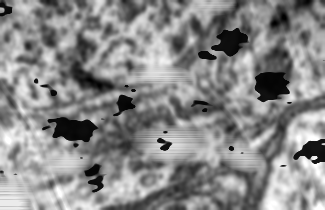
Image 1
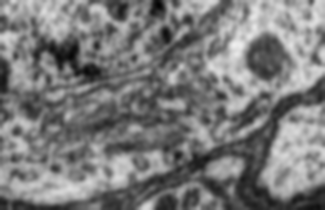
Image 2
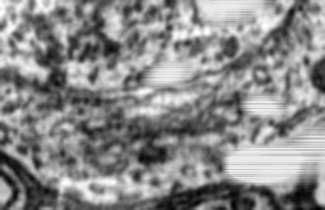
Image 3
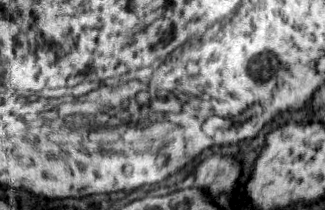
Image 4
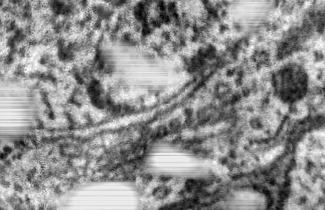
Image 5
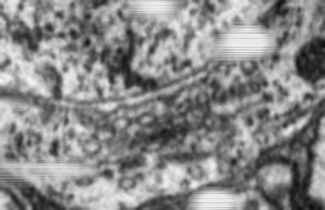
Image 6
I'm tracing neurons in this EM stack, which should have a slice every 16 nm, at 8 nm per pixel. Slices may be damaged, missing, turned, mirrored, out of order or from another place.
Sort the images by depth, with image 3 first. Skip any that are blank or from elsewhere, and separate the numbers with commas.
3, 4, 2, 6, 1, 5

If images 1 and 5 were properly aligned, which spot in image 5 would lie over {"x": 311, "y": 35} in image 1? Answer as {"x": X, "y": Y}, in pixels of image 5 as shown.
{"x": 323, "y": 53}

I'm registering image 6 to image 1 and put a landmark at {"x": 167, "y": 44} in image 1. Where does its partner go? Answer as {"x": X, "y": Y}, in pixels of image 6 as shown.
{"x": 211, "y": 38}

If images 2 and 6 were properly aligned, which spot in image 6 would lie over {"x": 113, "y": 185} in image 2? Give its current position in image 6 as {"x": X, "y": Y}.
{"x": 162, "y": 192}

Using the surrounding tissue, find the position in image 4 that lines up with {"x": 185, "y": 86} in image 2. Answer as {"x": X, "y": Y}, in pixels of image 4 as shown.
{"x": 181, "y": 91}

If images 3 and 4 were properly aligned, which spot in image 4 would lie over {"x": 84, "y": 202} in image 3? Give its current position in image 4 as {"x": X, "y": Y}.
{"x": 38, "y": 192}

